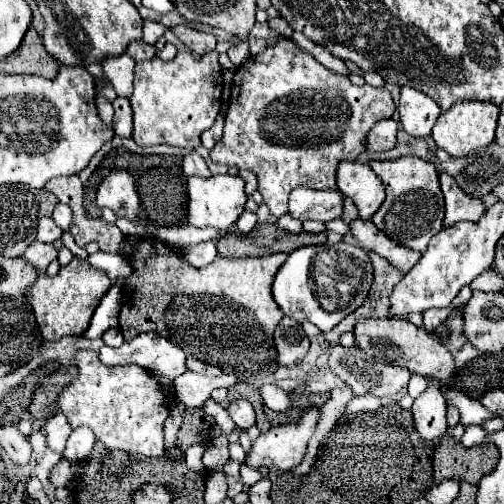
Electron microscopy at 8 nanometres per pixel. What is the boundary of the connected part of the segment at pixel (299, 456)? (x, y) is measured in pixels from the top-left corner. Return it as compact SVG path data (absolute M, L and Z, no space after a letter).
M311 407L305 411L299 423L277 425L265 435L261 433L251 445L251 451L247 451L243 463L253 469L267 467L269 471L289 471L291 467L297 467L305 457L307 441L315 431L317 421L319 407Z

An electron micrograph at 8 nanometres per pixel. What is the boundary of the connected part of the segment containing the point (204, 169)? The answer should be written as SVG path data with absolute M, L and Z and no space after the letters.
M191 151L183 157L183 171L185 175L197 175L197 177L211 177L211 171L205 163L205 159L197 153L197 151Z

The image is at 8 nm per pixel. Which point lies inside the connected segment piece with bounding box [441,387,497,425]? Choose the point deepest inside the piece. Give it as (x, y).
(472, 411)

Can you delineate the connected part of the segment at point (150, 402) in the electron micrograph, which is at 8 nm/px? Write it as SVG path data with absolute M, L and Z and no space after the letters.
M93 351L77 353L79 377L59 395L57 411L65 413L75 427L89 427L107 449L123 449L147 457L163 455L163 423L174 399L163 391L153 375L137 365L107 367Z

